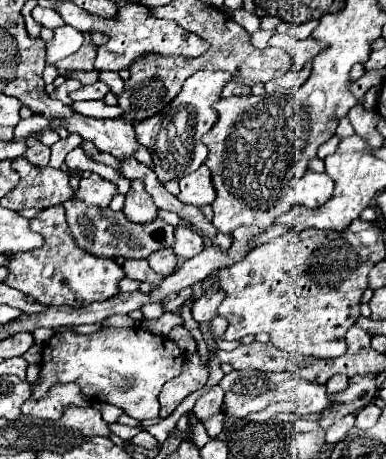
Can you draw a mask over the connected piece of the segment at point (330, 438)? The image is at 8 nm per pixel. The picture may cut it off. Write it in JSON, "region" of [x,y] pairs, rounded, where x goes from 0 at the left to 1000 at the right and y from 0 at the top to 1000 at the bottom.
{"region":[[[896,904],[896,908],[886,908],[881,917],[870,917],[860,930],[850,930],[850,939],[845,939],[845,961],[850,965],[876,965],[912,930],[917,930],[917,904]]]}

